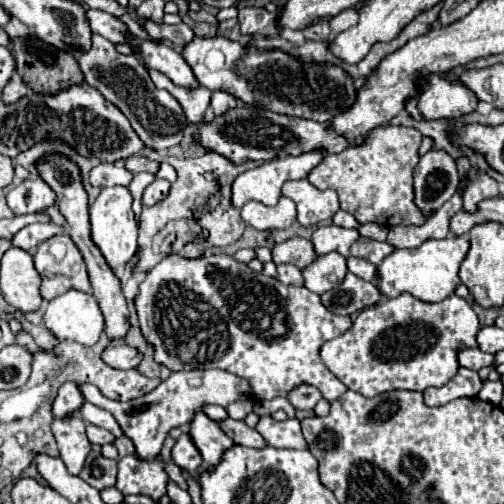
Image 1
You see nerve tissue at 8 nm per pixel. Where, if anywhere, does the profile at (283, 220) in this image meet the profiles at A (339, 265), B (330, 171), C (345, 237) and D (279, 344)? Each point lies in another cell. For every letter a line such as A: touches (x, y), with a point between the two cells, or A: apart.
A: apart
B: apart
C: apart
D: apart

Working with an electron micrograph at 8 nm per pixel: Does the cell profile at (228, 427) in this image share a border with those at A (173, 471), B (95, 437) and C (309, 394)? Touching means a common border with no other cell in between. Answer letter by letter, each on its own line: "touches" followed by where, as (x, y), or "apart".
A: apart
B: apart
C: apart

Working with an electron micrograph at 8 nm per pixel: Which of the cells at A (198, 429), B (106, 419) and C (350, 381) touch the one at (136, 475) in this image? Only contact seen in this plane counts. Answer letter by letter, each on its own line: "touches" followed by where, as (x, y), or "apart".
A: apart
B: apart
C: apart

